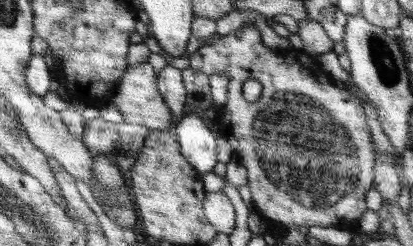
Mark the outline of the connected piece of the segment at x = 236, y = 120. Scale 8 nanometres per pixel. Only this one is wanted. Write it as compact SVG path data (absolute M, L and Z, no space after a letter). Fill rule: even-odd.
M251 24L221 36L211 45L198 48L188 58L191 69L202 71L208 76L224 73L228 77L226 102L212 114L217 121L220 141L229 144L235 153L239 153L241 163L246 167L247 186L261 219L283 228L302 230L314 226L347 230L361 219L368 209L367 192L375 185L376 155L372 150L371 132L359 98L336 86L317 59L307 59L303 63L297 57L281 55L267 47L260 31ZM251 79L262 83L261 97L255 103L249 103L247 95L247 85Z

